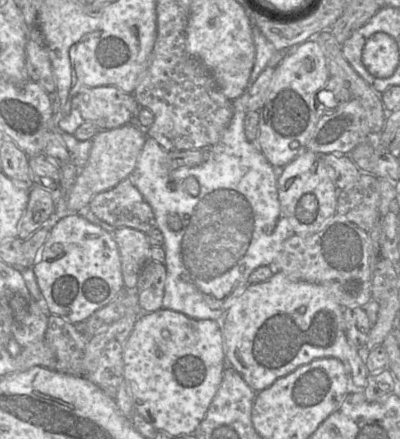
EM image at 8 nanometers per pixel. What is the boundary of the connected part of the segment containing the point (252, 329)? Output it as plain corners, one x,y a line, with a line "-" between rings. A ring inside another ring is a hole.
274,270
266,281
249,284
224,313
222,335
226,362
257,393
302,365
315,359
333,357
348,368
351,387
364,389
369,372
364,363
364,354
358,352
347,339
343,311
344,308
323,285
294,280

